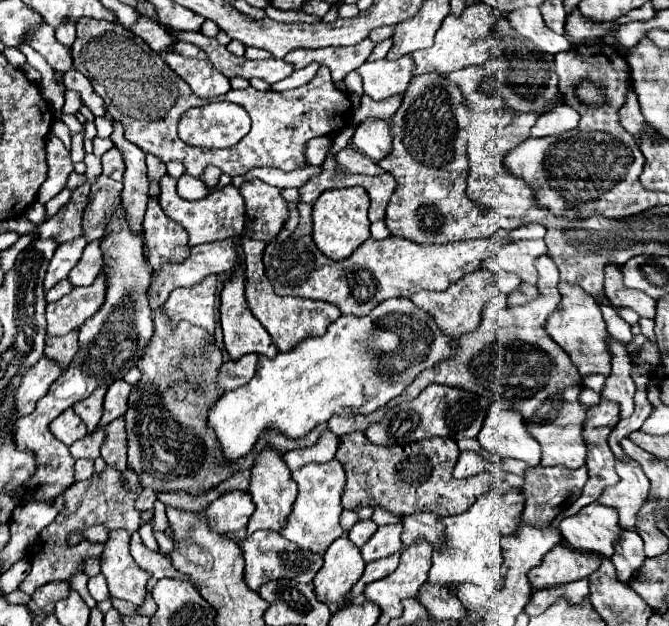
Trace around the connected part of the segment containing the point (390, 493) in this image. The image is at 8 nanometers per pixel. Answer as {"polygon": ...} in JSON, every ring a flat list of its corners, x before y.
{"polygon":[[347,433,339,439,337,449,337,459,343,463,347,475,343,509,355,509,357,505,383,505,395,515,411,515,415,509,429,511,433,515,463,513,479,495,493,489,495,477,491,473,479,473,477,477,455,479,453,467,459,453,455,441,445,437,423,439,411,445,377,447,367,441,363,433]]}

